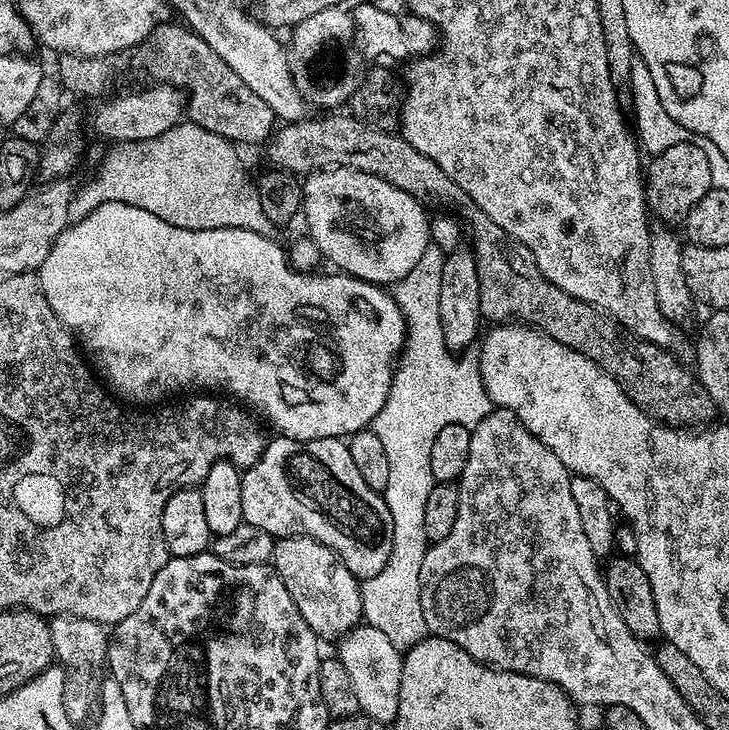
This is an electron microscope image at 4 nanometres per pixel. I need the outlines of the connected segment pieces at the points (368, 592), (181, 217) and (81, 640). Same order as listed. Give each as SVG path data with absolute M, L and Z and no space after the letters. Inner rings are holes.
M429 243L427 250L418 258L414 270L406 274L398 283L391 285L390 291L394 302L402 310L406 329L406 343L394 365L392 384L388 387L386 402L370 425L374 434L382 441L386 450L386 459L390 462L390 482L386 482L386 490L382 493L386 506L390 510L390 518L394 522L394 542L390 550L390 558L386 558L386 566L378 574L366 578L360 585L362 594L363 623L374 626L374 630L382 630L390 642L401 654L408 651L429 635L426 626L426 614L422 614L422 558L428 552L430 542L426 538L426 522L422 517L426 514L426 498L433 486L430 474L430 445L434 442L438 430L451 424L467 424L475 426L482 422L493 410L490 394L486 394L486 386L482 382L480 361L475 355L456 355L449 352L442 338L442 317L438 314L438 294L442 291L442 262L446 253L437 244Z
M191 122L175 124L166 134L149 140L135 140L125 144L113 143L105 154L108 164L116 164L116 192L114 199L130 206L138 206L142 210L150 210L150 214L158 214L170 226L186 230L214 230L212 224L221 228L245 228L261 232L264 236L272 236L274 221L262 210L262 202L255 187L244 177L244 168L240 165L237 145L231 140L222 138L210 130ZM152 172L168 172L168 176L156 176L152 180Z
M53 616L48 620L50 642L54 642L55 659L62 669L64 682L64 703L69 709L95 709L104 690L108 668L108 646L110 632L107 627L90 618L77 616Z

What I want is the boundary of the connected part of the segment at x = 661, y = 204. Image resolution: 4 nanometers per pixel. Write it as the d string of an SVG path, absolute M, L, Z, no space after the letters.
M678 142L678 146L670 146L670 150L662 150L662 154L651 157L646 164L646 199L651 215L661 220L664 226L683 225L684 219L702 202L702 198L712 188L710 162L698 146Z

